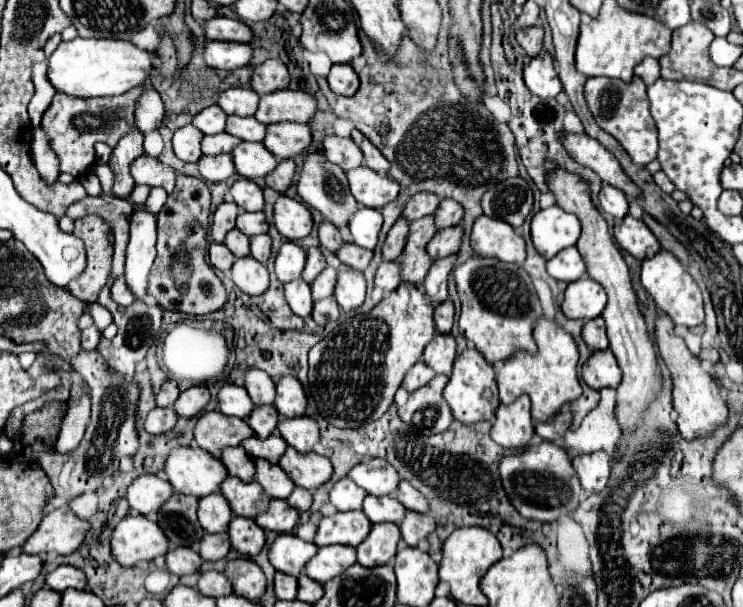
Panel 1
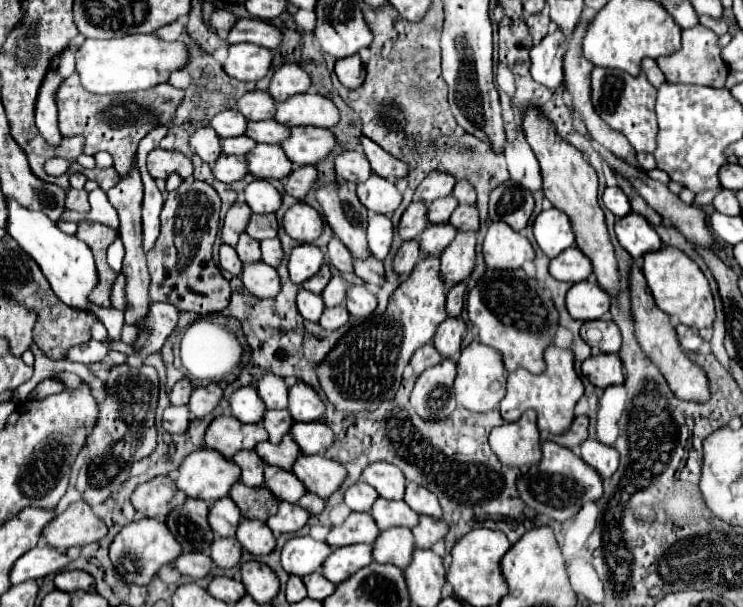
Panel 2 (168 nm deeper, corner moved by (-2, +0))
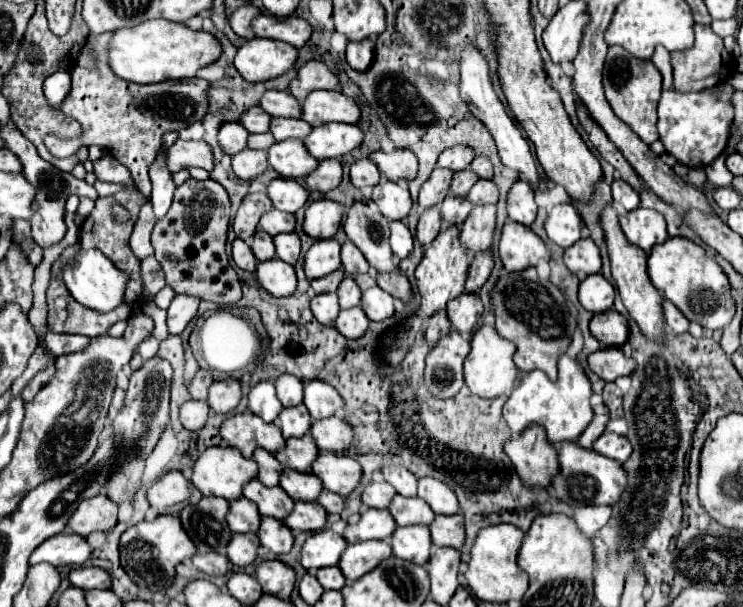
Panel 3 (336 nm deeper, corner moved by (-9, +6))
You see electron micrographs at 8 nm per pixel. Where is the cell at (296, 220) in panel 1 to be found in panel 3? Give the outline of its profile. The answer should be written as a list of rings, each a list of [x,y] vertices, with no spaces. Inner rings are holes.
[[[322,198],[306,208],[302,228],[312,238],[334,238],[340,220],[342,220],[342,206]]]

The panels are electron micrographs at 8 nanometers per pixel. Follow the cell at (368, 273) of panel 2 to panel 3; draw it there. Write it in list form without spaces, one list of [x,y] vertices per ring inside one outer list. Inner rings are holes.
[[[394,270],[394,272],[378,272],[376,274],[376,284],[382,290],[386,290],[388,294],[392,294],[394,298],[400,298],[400,300],[410,300],[412,298],[410,282],[408,282],[408,278],[400,270]]]

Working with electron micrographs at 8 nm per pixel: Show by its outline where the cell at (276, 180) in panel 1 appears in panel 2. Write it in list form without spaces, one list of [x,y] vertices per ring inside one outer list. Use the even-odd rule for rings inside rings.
[[[299,166],[287,176],[285,192],[303,200],[309,194],[309,190],[315,188],[317,176],[319,176],[319,172],[317,172],[315,166]]]

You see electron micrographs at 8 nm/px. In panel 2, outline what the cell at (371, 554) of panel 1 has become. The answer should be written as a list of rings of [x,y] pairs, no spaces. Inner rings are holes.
[[[389,528],[379,534],[373,544],[373,558],[381,564],[395,564],[405,570],[411,564],[411,554],[415,550],[413,534],[409,528]]]

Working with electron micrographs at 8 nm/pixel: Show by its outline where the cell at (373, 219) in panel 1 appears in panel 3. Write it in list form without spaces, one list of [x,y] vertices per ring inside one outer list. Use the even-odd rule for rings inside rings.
[[[402,220],[390,222],[390,248],[398,258],[406,258],[414,248],[414,238]]]

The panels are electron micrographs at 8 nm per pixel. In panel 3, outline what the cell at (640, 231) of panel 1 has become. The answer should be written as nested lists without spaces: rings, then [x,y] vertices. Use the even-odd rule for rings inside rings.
[[[642,206],[620,216],[620,228],[632,244],[640,246],[646,252],[652,246],[664,244],[668,240],[664,216],[656,210],[648,210]]]

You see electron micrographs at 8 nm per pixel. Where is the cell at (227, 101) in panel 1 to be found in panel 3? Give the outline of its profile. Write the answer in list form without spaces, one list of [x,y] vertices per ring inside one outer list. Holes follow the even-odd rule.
[[[266,90],[260,98],[260,108],[270,116],[284,116],[284,118],[300,118],[300,102],[294,100],[288,92],[280,90]]]

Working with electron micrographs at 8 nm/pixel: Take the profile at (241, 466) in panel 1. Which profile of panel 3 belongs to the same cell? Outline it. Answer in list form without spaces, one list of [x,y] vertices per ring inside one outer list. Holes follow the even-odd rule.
[[[258,448],[258,450],[254,450],[252,458],[258,462],[258,476],[256,478],[264,486],[278,486],[278,476],[282,474],[282,466],[274,458],[274,454],[266,452],[264,448]]]

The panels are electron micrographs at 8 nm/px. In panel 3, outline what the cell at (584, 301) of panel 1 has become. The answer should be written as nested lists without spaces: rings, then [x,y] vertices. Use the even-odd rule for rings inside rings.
[[[590,274],[580,282],[578,300],[588,312],[606,312],[614,304],[614,286],[602,274]]]

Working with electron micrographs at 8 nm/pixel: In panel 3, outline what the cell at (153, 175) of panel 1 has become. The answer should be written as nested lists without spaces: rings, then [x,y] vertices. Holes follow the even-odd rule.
[[[176,140],[166,152],[166,166],[170,172],[178,172],[182,168],[198,166],[210,170],[214,166],[212,150],[204,140]]]

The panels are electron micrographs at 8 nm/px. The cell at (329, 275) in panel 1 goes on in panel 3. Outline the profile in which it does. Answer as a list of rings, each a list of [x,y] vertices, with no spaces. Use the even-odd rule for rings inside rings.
[[[344,276],[344,280],[340,282],[336,294],[340,298],[340,308],[352,308],[352,306],[360,304],[362,290],[358,288],[358,284],[350,276]]]

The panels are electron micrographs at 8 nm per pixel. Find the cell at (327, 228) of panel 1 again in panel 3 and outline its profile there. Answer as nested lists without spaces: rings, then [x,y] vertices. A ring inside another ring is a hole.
[[[346,240],[342,244],[342,264],[346,274],[354,274],[354,272],[368,272],[368,264],[366,258],[362,256],[362,252],[358,252],[358,248],[354,248],[354,244],[350,244],[350,240]]]

